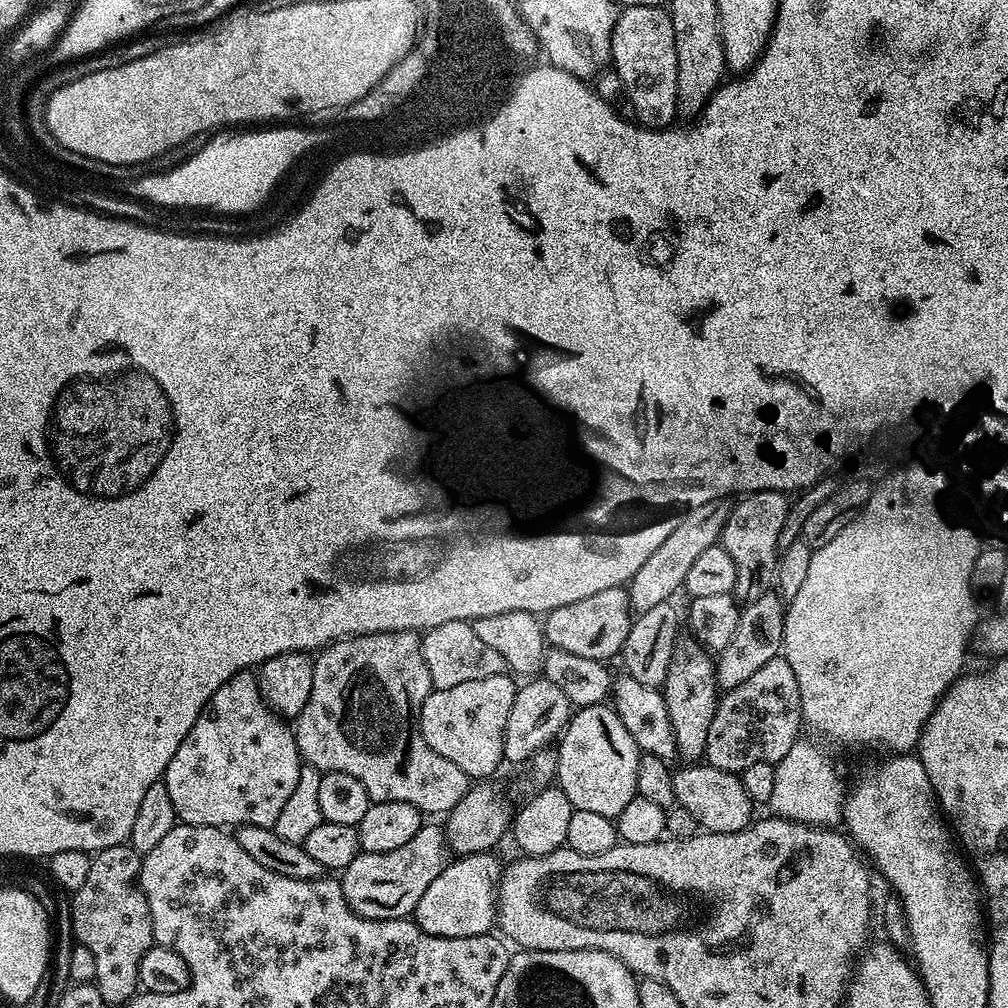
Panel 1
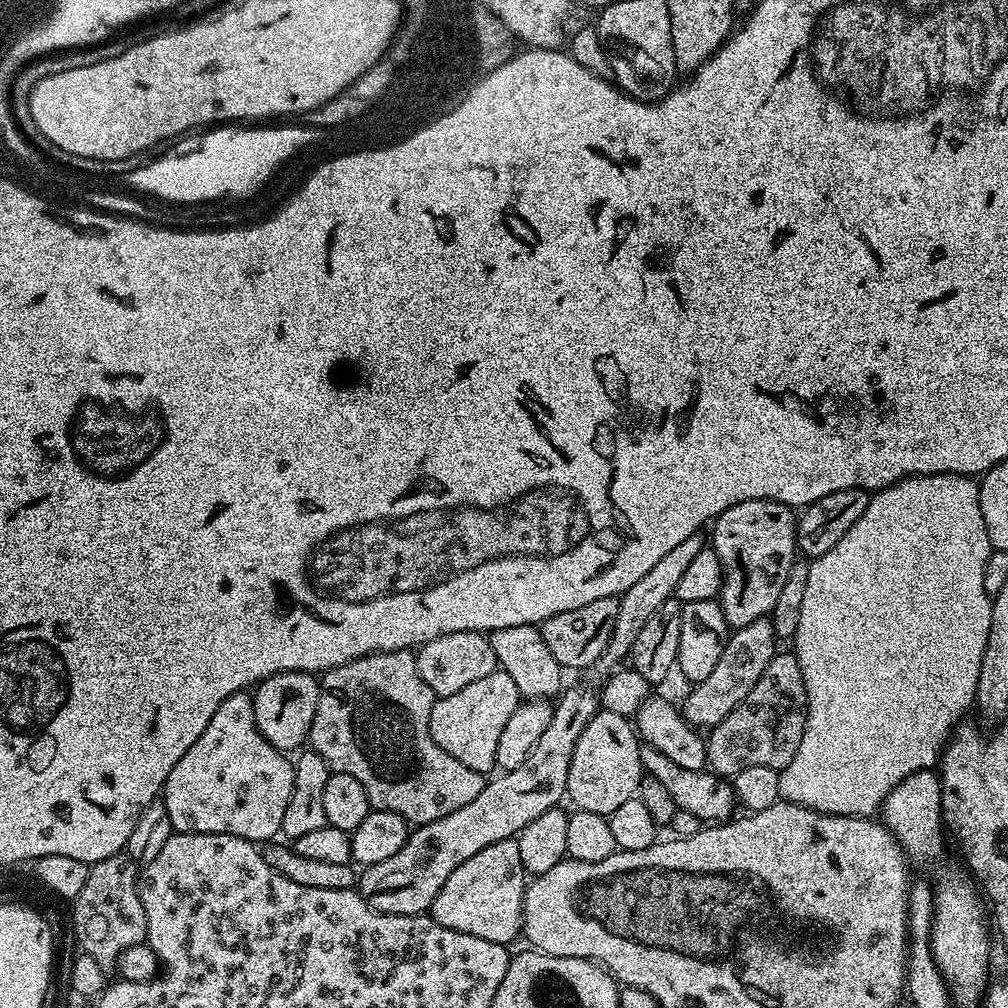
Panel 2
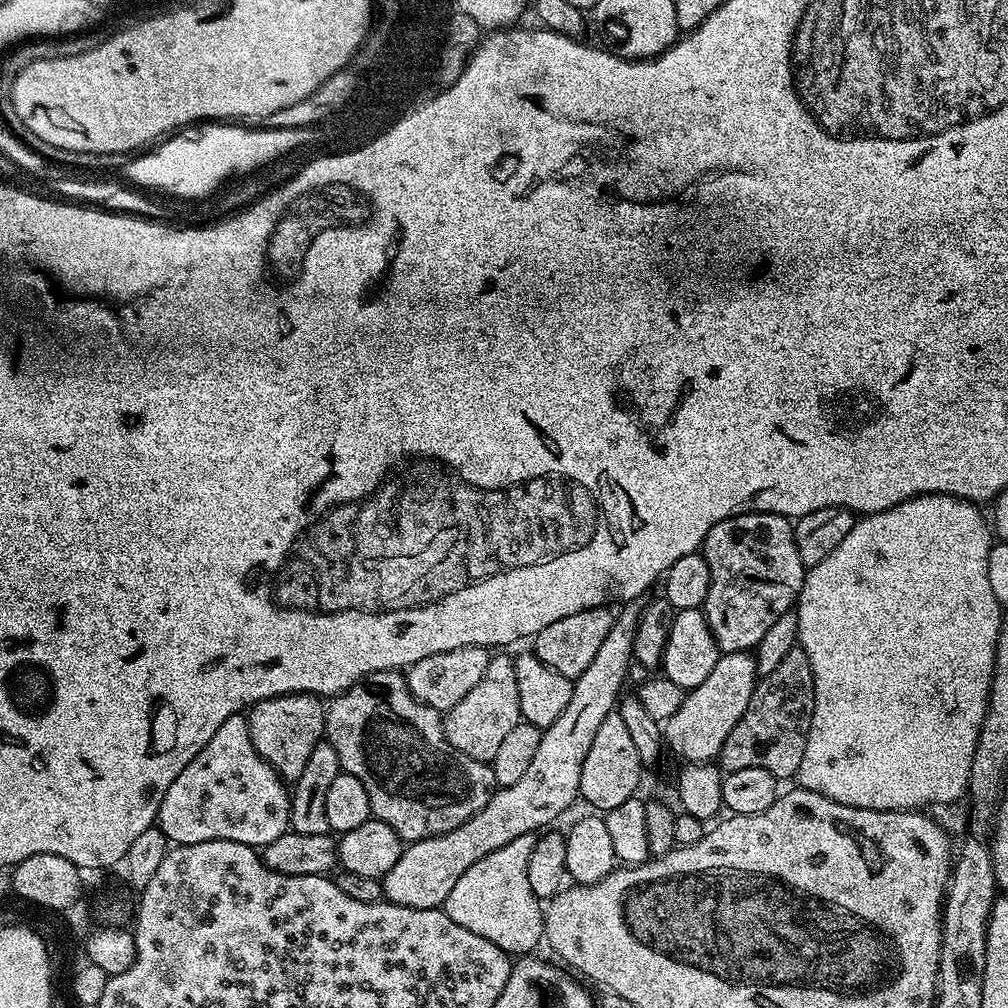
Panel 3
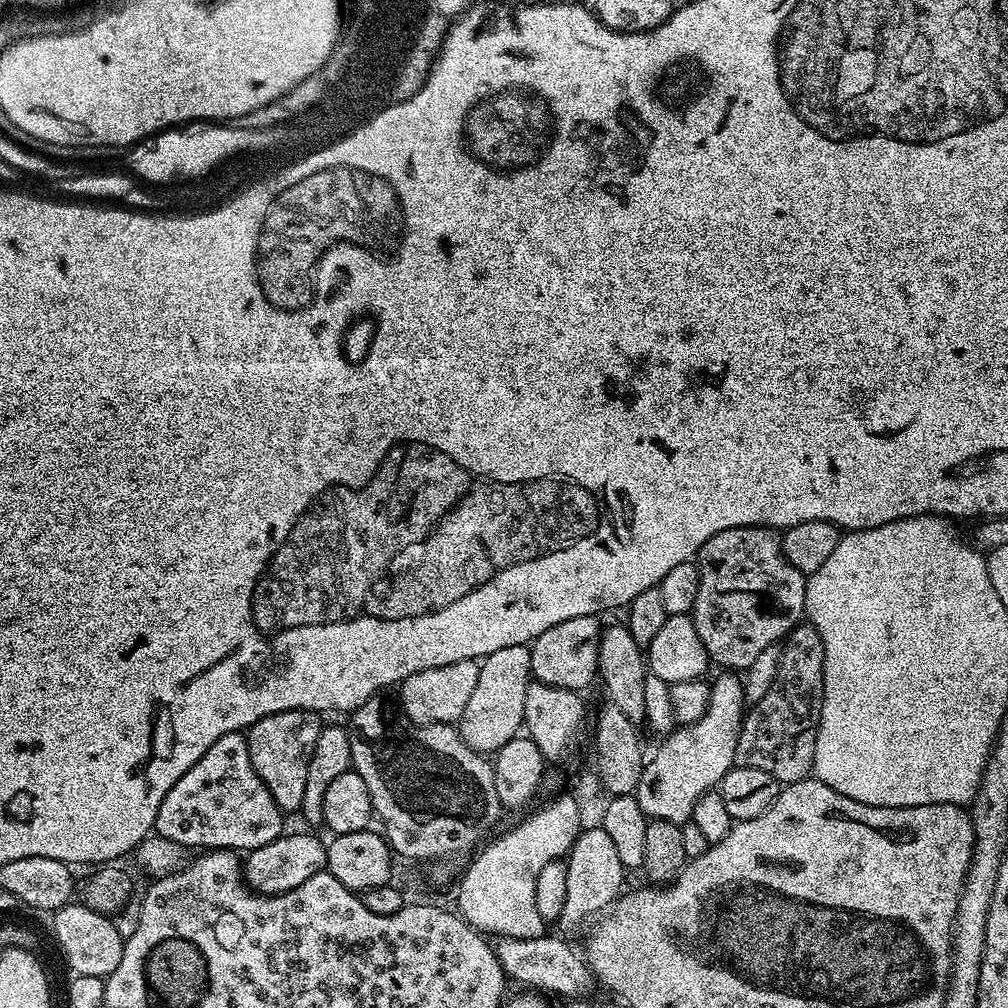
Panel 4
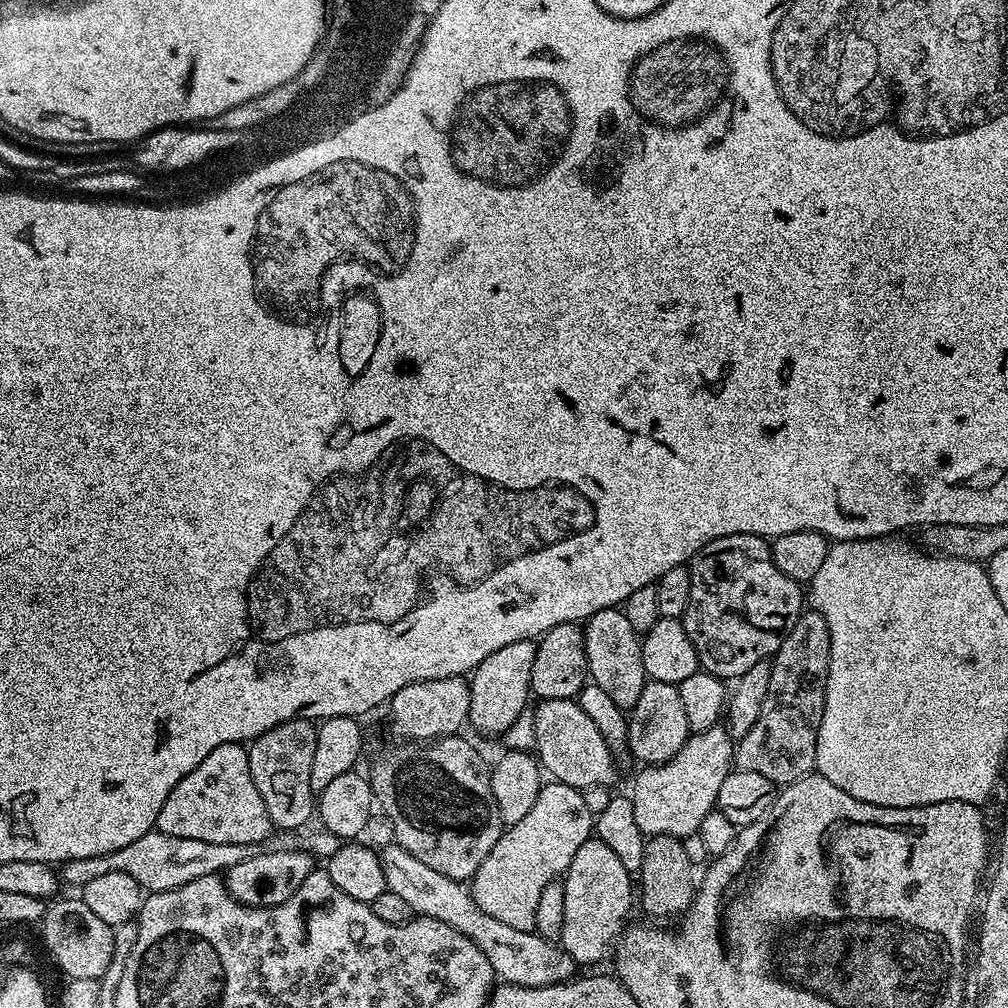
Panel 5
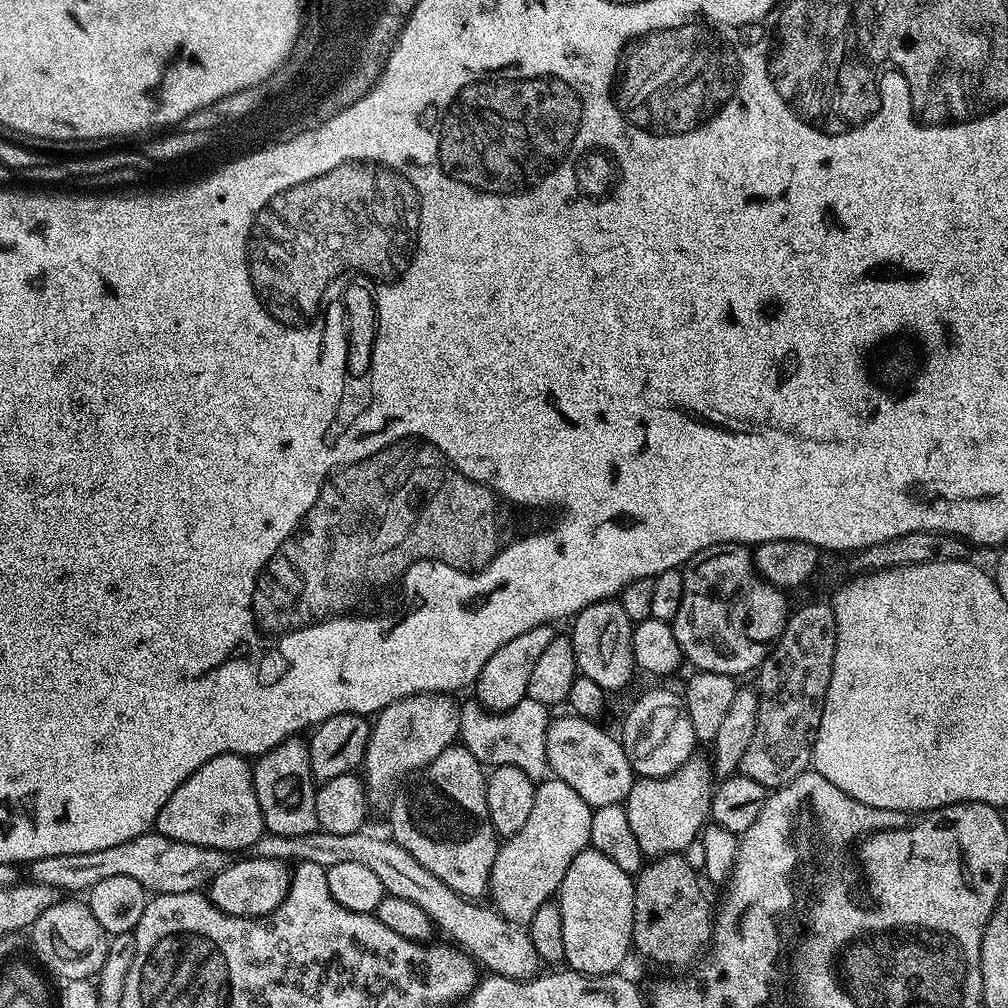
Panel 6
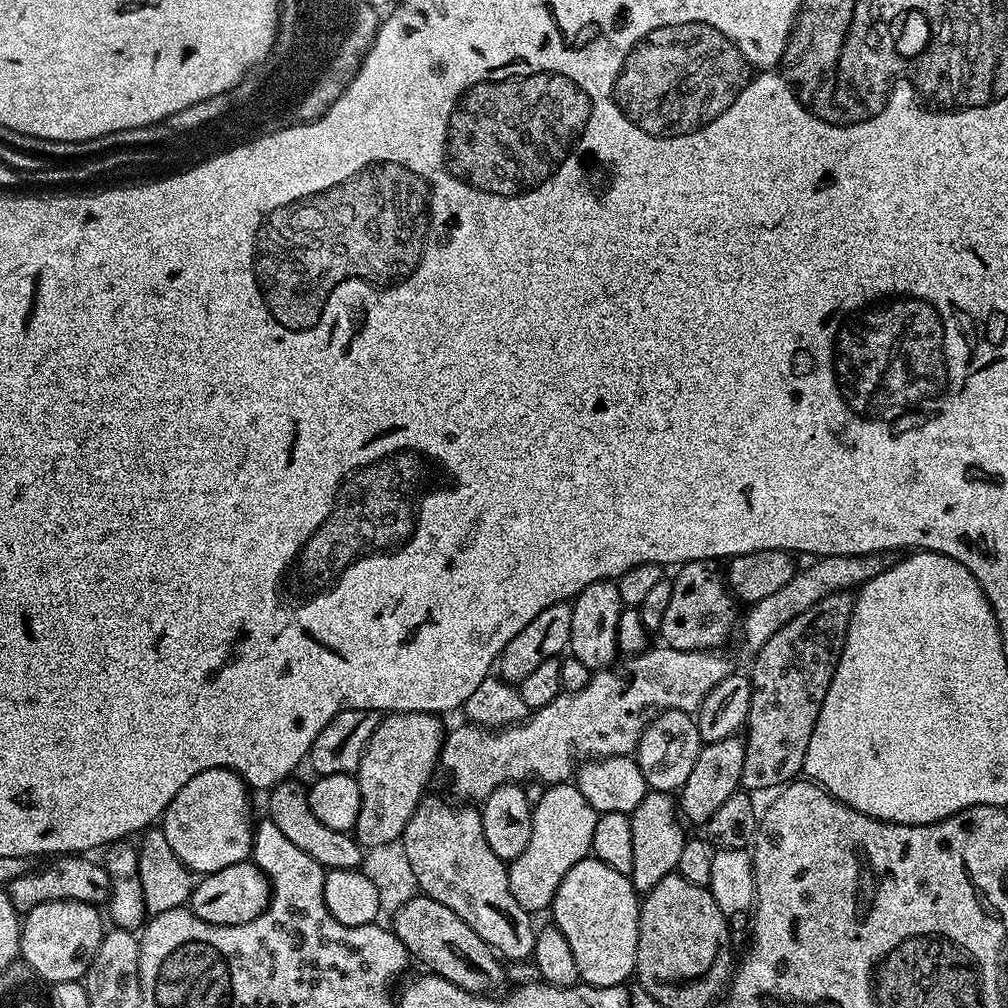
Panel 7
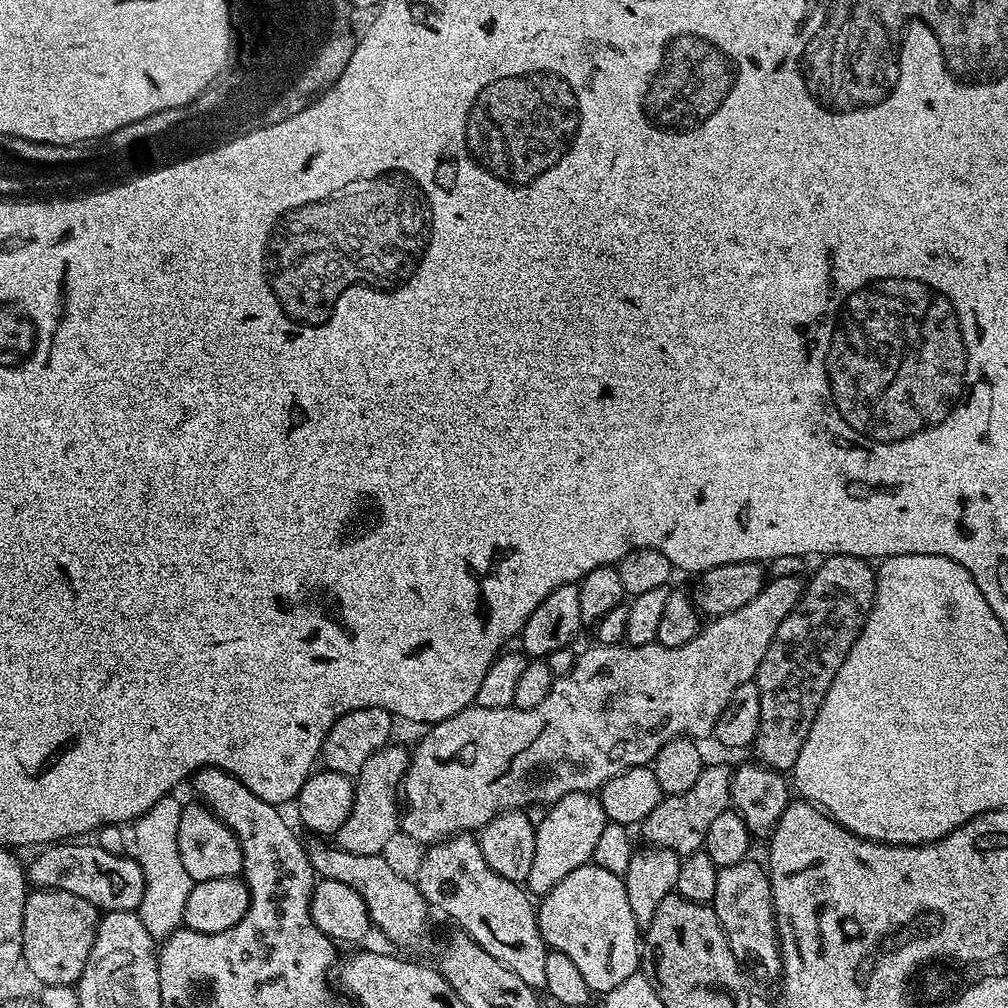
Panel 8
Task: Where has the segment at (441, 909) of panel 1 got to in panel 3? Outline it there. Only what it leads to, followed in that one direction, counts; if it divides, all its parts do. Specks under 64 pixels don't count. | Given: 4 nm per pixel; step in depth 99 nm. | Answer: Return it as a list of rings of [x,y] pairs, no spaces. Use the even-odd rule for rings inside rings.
[[[535,835],[523,836],[486,854],[486,858],[474,862],[474,866],[458,878],[442,905],[442,911],[454,918],[458,926],[466,926],[470,934],[478,934],[486,938],[486,942],[494,942],[494,946],[512,958],[535,953],[532,951],[544,940],[544,908],[534,890],[530,890],[530,874],[526,874],[530,854],[537,843]]]

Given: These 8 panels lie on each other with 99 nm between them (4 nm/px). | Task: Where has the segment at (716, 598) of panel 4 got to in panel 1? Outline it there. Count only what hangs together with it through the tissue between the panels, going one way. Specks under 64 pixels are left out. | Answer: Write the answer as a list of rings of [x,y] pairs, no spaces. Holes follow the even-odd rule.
[[[774,490],[749,492],[732,504],[732,513],[724,523],[722,546],[728,551],[730,558],[734,558],[737,585],[744,586],[751,580],[756,584],[764,584],[760,586],[773,583],[779,553],[778,534],[781,533],[782,526],[787,525],[789,507],[789,497]]]

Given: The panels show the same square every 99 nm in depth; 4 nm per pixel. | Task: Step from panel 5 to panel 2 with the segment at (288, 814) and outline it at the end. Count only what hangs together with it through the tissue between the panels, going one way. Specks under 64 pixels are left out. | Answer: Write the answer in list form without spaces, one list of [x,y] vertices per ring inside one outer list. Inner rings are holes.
[[[279,672],[260,681],[255,685],[251,698],[254,718],[262,738],[285,754],[303,749],[314,722],[314,710],[318,710],[319,697],[320,682],[311,672]]]

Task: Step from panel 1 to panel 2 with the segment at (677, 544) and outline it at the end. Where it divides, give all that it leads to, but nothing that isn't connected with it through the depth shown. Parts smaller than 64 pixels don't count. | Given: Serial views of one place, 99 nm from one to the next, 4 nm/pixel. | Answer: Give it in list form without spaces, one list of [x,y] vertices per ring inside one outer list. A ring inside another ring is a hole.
[[[694,535],[686,538],[686,542],[678,542],[678,546],[674,546],[674,550],[670,550],[670,554],[665,554],[655,564],[654,570],[650,570],[650,574],[638,578],[638,582],[634,582],[634,586],[630,586],[630,590],[626,590],[623,596],[619,597],[618,618],[614,618],[614,630],[610,634],[610,642],[604,653],[597,658],[594,665],[595,671],[611,674],[623,665],[620,664],[623,660],[625,663],[631,657],[634,638],[638,638],[638,633],[642,631],[646,618],[650,618],[650,614],[654,614],[654,610],[658,610],[658,606],[662,606],[675,597],[678,578],[682,578],[682,573],[686,571],[686,565],[694,559],[694,554],[698,554],[698,550],[702,547],[700,539],[699,535]]]

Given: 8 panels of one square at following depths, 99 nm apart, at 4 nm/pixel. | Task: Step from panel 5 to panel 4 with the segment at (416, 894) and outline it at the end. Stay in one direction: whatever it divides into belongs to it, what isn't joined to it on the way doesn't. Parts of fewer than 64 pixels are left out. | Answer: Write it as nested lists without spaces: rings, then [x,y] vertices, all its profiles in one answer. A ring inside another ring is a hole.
[[[551,934],[534,939],[506,938],[495,945],[495,950],[505,977],[522,983],[522,986],[542,992],[548,990],[566,997],[566,1000],[589,999],[595,995],[595,988],[598,988],[587,961],[581,955],[579,957],[568,943]]]

